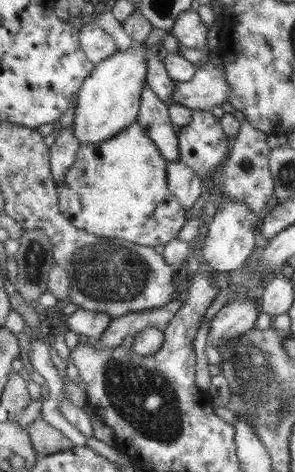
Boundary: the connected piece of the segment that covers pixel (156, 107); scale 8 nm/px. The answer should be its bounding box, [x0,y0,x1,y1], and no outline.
[136,84,179,163]

